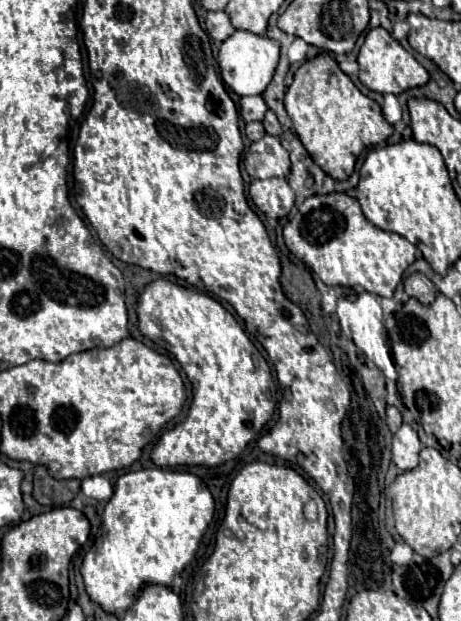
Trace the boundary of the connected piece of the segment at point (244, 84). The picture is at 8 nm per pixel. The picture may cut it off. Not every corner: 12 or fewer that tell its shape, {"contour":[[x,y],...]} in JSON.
{"contour":[[235,30],[217,56],[237,96],[259,96],[279,42]]}

